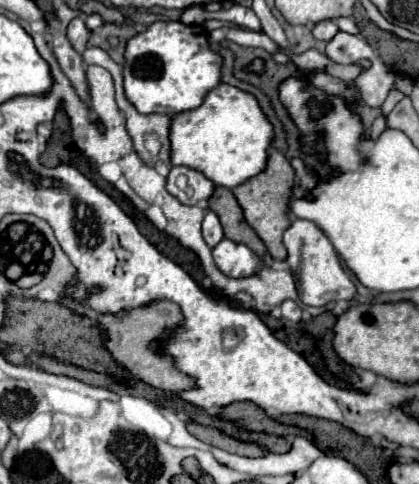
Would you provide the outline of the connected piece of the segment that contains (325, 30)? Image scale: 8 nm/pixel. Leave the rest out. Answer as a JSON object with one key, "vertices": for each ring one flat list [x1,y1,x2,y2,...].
{"vertices":[[322,19,322,21,314,23,314,27,312,27,312,35,322,41,332,39,336,33,338,33,338,25,332,19]]}

